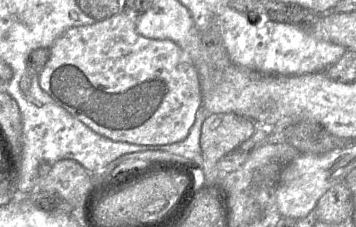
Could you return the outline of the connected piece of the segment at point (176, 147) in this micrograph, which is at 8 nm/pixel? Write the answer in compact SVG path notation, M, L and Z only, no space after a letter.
M203 106L199 109L196 120L188 134L182 141L165 144L165 145L143 145L142 152L150 150L166 151L172 154L182 156L186 161L194 161L202 166L202 149L200 145L200 137L202 126L208 113Z

